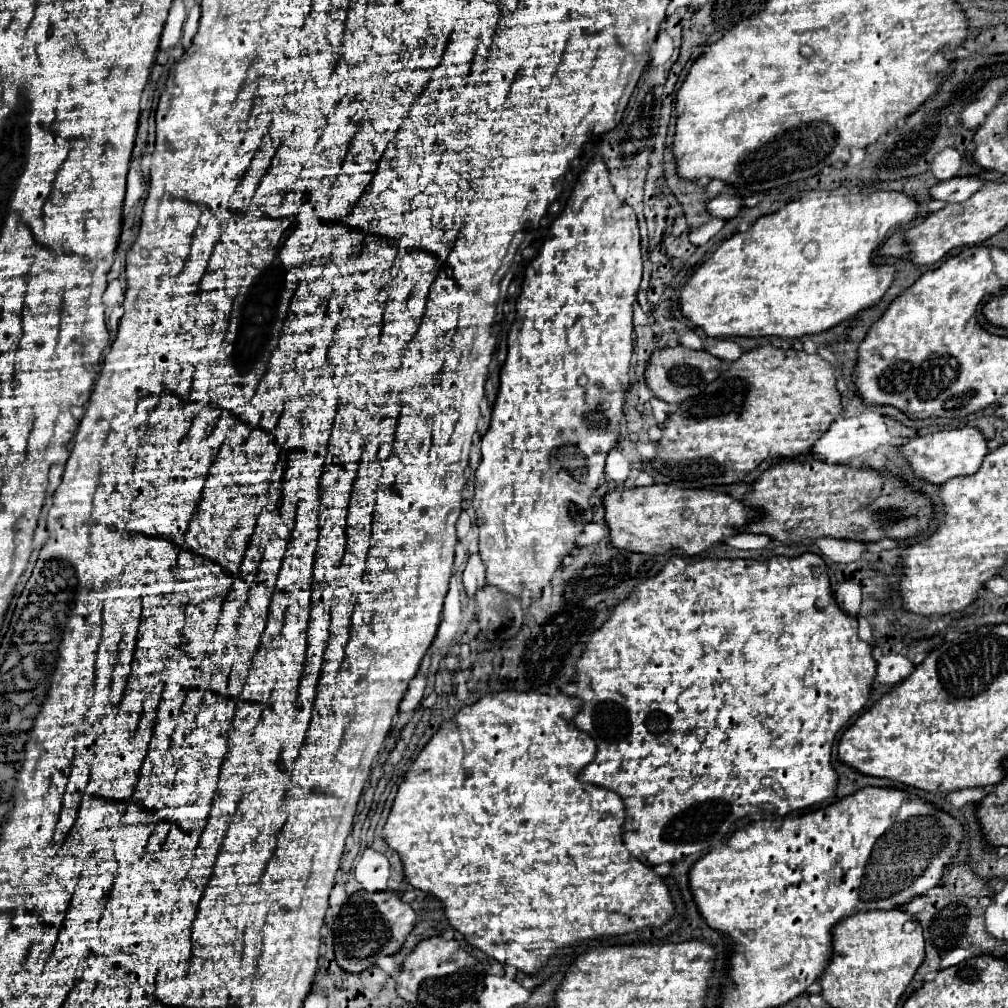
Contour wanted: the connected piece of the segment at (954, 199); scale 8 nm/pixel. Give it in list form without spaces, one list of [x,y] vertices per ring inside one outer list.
[[[954,177],[946,183],[936,183],[930,189],[930,197],[944,203],[962,203],[970,195],[974,195],[982,185],[984,181],[978,177]]]

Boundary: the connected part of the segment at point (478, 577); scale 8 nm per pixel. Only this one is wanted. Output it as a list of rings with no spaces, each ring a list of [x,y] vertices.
[[[472,543],[470,545],[470,559],[468,559],[466,569],[464,569],[464,587],[466,587],[466,593],[474,595],[478,589],[482,589],[484,579],[486,579],[486,565],[484,565],[484,561],[478,555],[478,545]]]

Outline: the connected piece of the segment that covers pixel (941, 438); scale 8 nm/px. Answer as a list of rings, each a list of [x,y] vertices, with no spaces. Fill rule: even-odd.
[[[964,427],[964,429],[952,429],[952,431],[936,431],[928,433],[922,437],[914,437],[908,443],[898,447],[900,455],[908,461],[914,479],[918,481],[930,481],[934,485],[942,485],[952,477],[966,477],[974,475],[978,471],[982,459],[988,453],[986,439],[984,435],[974,429],[974,427]]]

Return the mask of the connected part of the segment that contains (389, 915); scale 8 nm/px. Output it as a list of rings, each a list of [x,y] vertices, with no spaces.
[[[356,891],[342,905],[334,921],[334,955],[336,963],[346,973],[360,973],[376,963],[382,955],[394,955],[416,923],[416,911],[412,905],[402,903],[398,893],[368,893]]]

